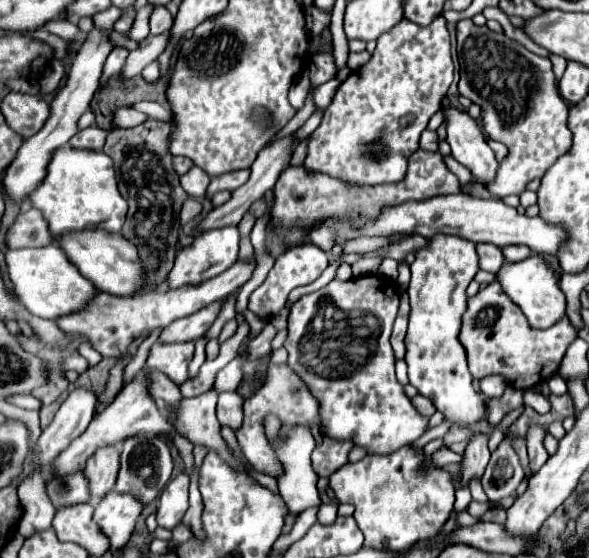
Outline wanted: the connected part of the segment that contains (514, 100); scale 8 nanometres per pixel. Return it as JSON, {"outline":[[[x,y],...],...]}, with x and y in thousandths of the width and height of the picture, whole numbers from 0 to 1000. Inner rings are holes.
{"outline":[[[783,36],[776,43],[776,93],[779,93],[779,118],[783,118],[779,168],[793,172],[803,186],[817,194],[820,237],[830,247],[854,254],[864,265],[864,276],[847,294],[844,319],[830,330],[827,341],[844,355],[854,355],[864,348],[881,351],[905,319],[922,319],[929,301],[966,269],[969,247],[973,247],[969,233],[963,229],[966,190],[956,183],[949,168],[946,140],[939,133],[935,111],[932,104],[898,93],[881,75],[864,72],[857,61],[840,61],[827,47],[806,47],[800,36]]]}

